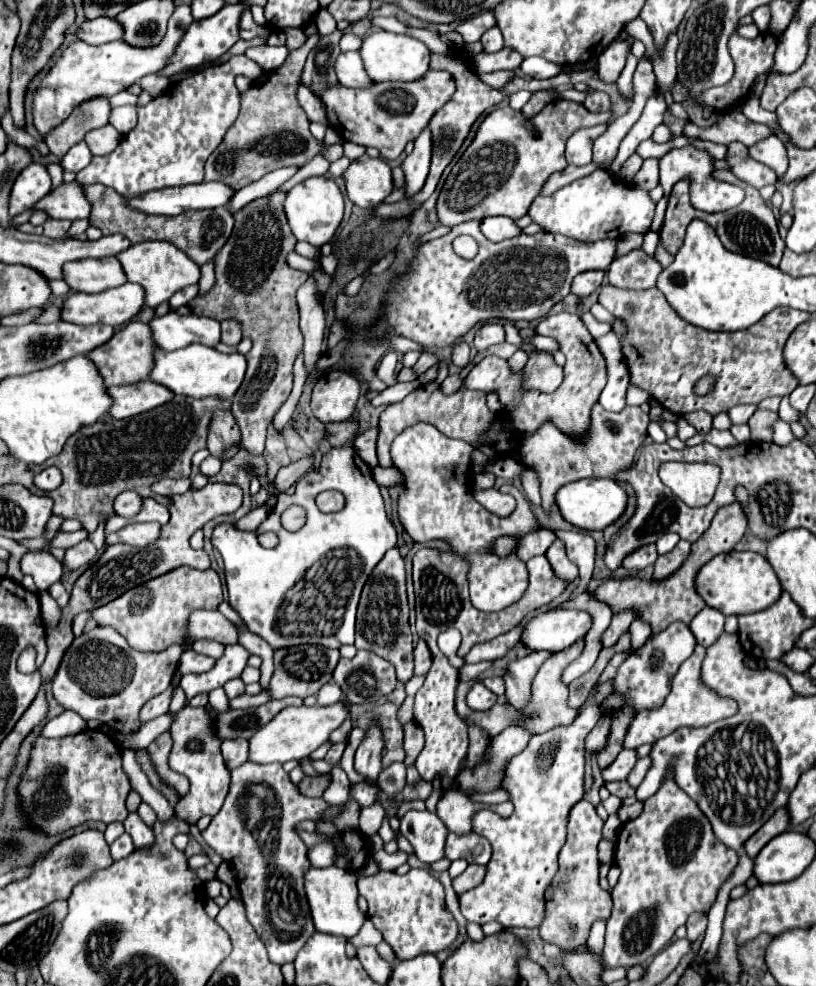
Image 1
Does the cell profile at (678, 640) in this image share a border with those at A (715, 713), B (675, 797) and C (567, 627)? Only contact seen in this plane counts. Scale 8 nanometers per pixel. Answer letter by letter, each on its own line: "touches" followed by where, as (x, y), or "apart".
A: touches (671, 682)
B: apart
C: apart

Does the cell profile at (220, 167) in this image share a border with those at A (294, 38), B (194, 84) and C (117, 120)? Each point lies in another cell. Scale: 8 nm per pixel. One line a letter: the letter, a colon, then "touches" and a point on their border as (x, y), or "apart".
A: touches (300, 46)
B: touches (229, 127)
C: apart

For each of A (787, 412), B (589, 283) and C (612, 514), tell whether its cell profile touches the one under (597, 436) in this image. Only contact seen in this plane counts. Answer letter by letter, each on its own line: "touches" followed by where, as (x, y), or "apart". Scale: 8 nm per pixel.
A: apart
B: apart
C: touches (575, 481)

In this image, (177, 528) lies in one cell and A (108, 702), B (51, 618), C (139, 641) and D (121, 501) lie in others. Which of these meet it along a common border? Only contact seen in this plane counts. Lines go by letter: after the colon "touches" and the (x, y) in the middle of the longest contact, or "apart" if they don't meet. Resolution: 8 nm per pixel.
A: touches (62, 658)
B: touches (56, 622)
C: touches (157, 577)
D: apart

